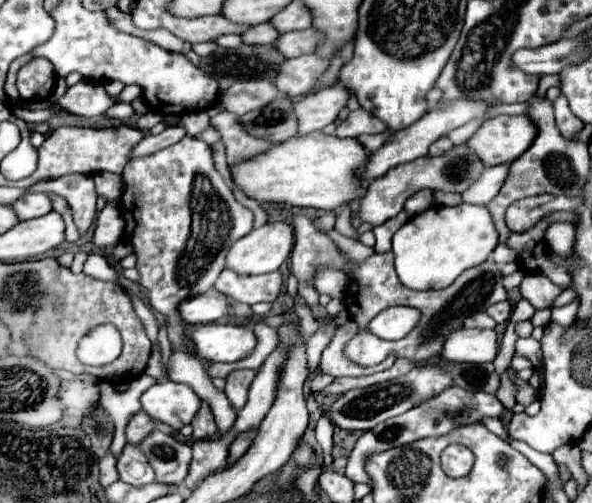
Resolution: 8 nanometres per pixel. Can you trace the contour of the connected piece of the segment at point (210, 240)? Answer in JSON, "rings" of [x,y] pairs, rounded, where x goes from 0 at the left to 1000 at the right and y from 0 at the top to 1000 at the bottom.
{"rings":[[[314,268],[301,284],[213,324],[206,384],[206,431],[213,439],[213,471],[233,511],[236,567],[253,579],[253,606],[284,634],[287,714],[284,753],[318,761],[328,781],[355,801],[372,865],[399,837],[399,813],[385,801],[378,777],[368,777],[351,750],[345,722],[318,694],[311,642],[301,618],[307,594],[358,575],[378,535],[378,511],[392,483],[426,459],[429,427],[412,408],[399,404],[392,380],[365,340],[355,292]]]}

